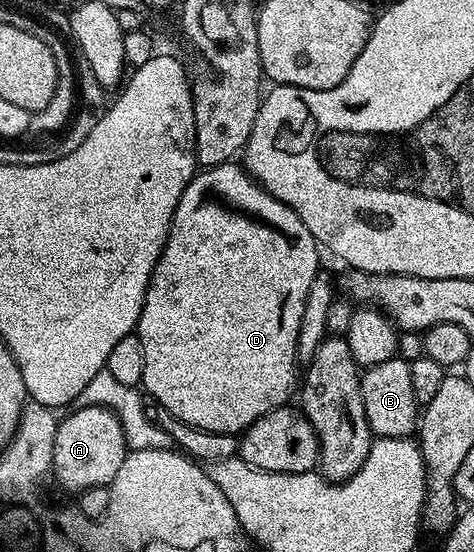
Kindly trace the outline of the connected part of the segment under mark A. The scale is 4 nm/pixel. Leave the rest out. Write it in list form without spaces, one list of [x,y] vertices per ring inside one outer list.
[[[77,406],[74,414],[62,417],[57,423],[53,449],[52,477],[65,490],[80,492],[96,486],[109,486],[118,481],[125,469],[125,433],[123,424],[113,410],[102,406]]]

